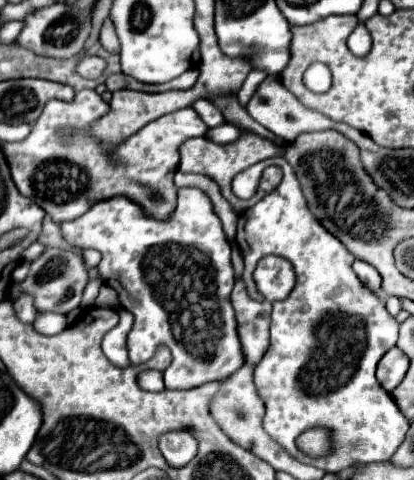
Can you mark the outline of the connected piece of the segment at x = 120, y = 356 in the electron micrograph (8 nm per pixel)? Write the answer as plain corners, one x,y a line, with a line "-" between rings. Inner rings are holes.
121,309
119,311
119,323
109,333
105,333
105,337
103,337
101,349
103,349
105,357
117,367
131,365
129,357
127,357
127,347
125,347
125,339
127,339
127,333
131,331
131,325
133,325
131,313

